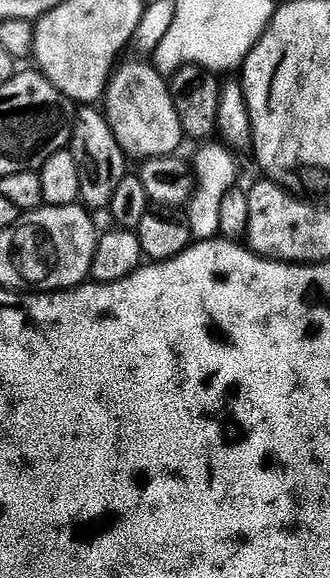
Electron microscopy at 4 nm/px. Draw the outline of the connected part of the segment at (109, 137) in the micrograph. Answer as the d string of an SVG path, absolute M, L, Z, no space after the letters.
M84 106L77 111L70 151L74 154L74 162L78 162L78 182L83 207L89 210L109 207L114 198L114 190L118 190L118 182L122 182L126 175L126 157L122 146L118 146L118 138L114 138L114 130L110 130L108 120L99 107Z

